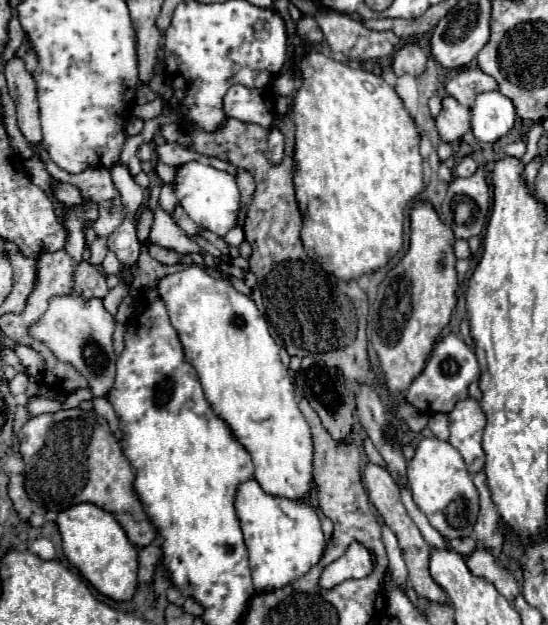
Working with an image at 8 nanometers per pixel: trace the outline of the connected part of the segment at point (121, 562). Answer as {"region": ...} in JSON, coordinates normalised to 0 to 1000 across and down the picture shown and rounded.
{"region":[[[146,805],[113,818],[102,837],[117,866],[117,888],[150,923],[190,955],[237,962],[252,939],[252,878],[234,866],[215,834],[168,805]]]}

